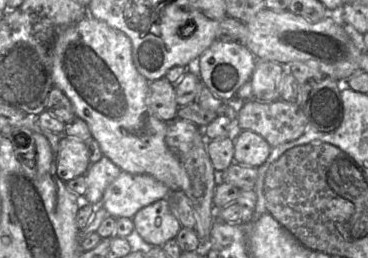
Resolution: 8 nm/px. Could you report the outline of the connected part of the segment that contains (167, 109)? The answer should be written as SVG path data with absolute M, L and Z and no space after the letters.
M166 78L150 82L148 107L156 118L170 123L177 118L179 106L176 102L175 84Z

